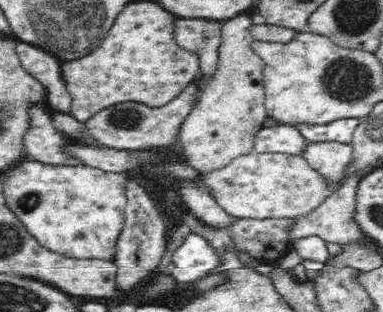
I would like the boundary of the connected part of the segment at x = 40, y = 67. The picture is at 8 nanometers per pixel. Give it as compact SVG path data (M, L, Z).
M20 40L16 44L16 54L20 58L22 68L40 84L44 84L48 108L68 112L72 98L62 78L62 62L56 56L48 54L46 50L40 50L32 44L24 44Z

